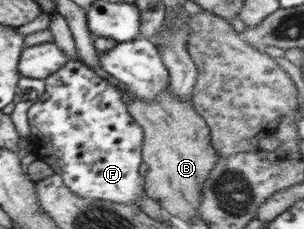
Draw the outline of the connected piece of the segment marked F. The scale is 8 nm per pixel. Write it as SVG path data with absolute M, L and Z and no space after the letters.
M78 59L68 60L44 81L44 93L27 111L29 129L33 136L30 141L37 157L45 161L55 174L62 176L64 184L80 197L140 207L140 197L145 192L144 177L138 172L143 161L141 151L144 131L128 112L121 90L104 77L98 77Z

